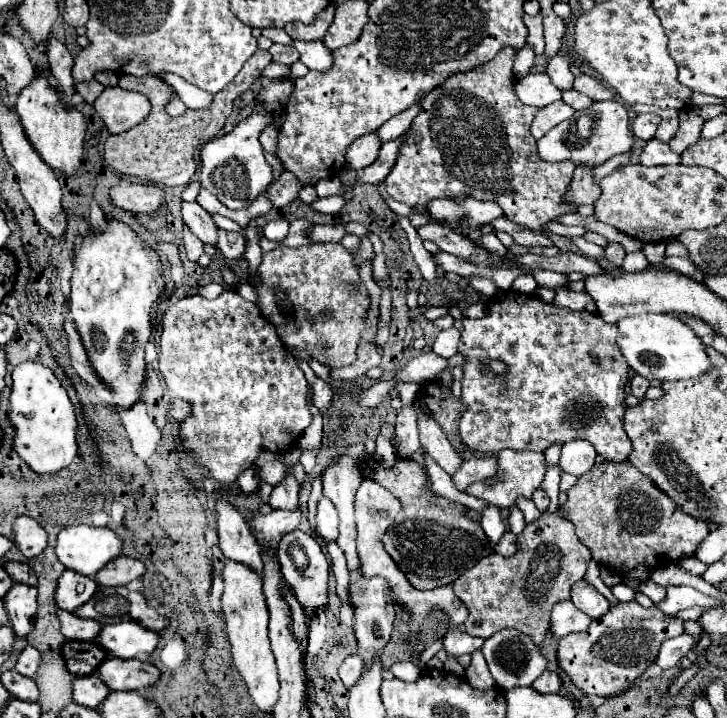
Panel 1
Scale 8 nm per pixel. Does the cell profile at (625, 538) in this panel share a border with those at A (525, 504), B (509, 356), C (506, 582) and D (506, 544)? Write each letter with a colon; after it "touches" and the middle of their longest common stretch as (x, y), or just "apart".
A: apart
B: touches (616, 460)
C: touches (576, 534)
D: apart

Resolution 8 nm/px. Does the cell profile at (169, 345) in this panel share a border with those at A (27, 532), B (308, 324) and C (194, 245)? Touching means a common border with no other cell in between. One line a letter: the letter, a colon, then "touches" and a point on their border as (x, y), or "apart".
A: apart
B: touches (276, 331)
C: apart

